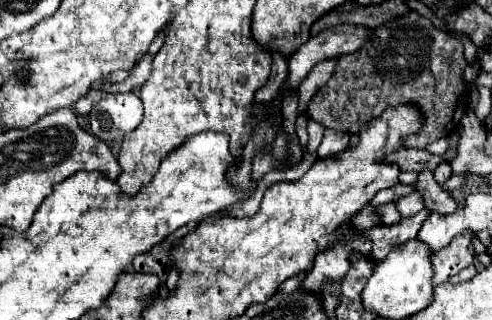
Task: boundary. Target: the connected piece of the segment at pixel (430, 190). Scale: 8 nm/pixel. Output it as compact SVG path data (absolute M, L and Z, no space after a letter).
M423 170L417 180L417 190L423 194L425 204L431 212L437 214L453 214L457 210L457 202L453 200L451 192L445 192L435 180L429 170Z

